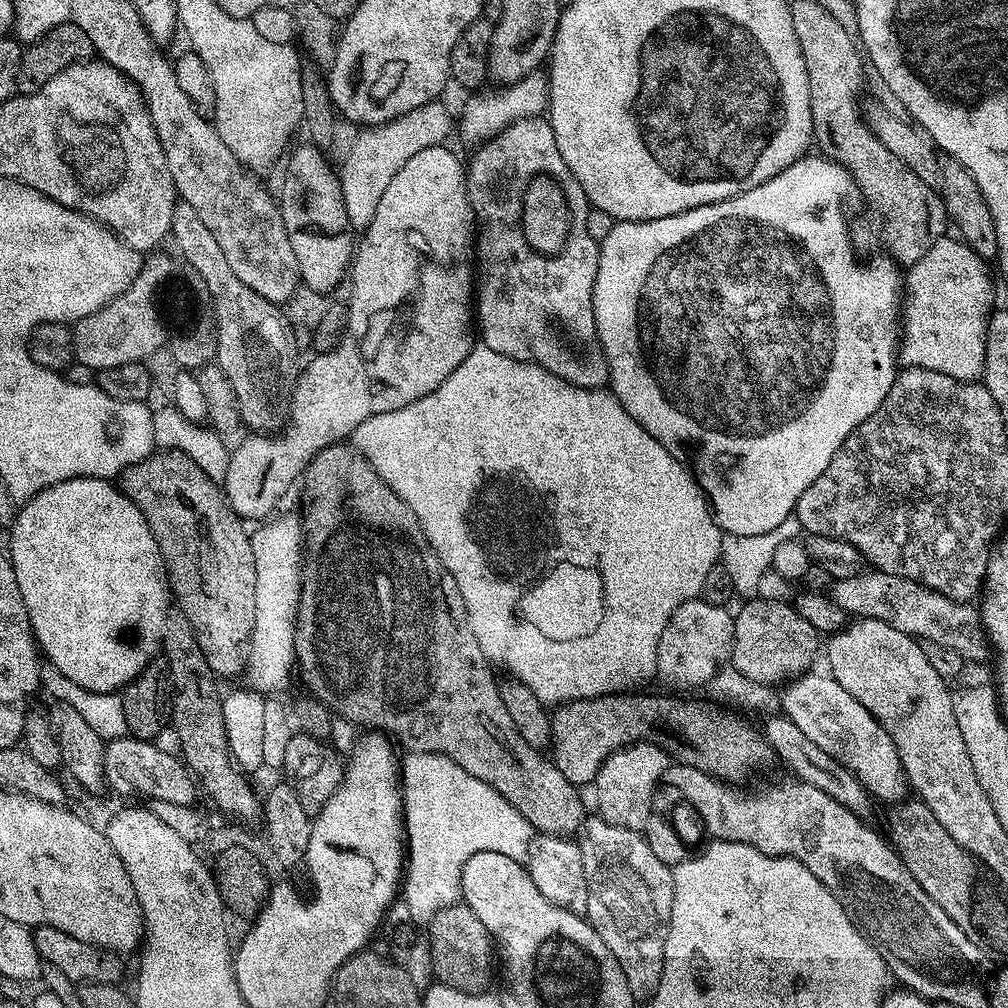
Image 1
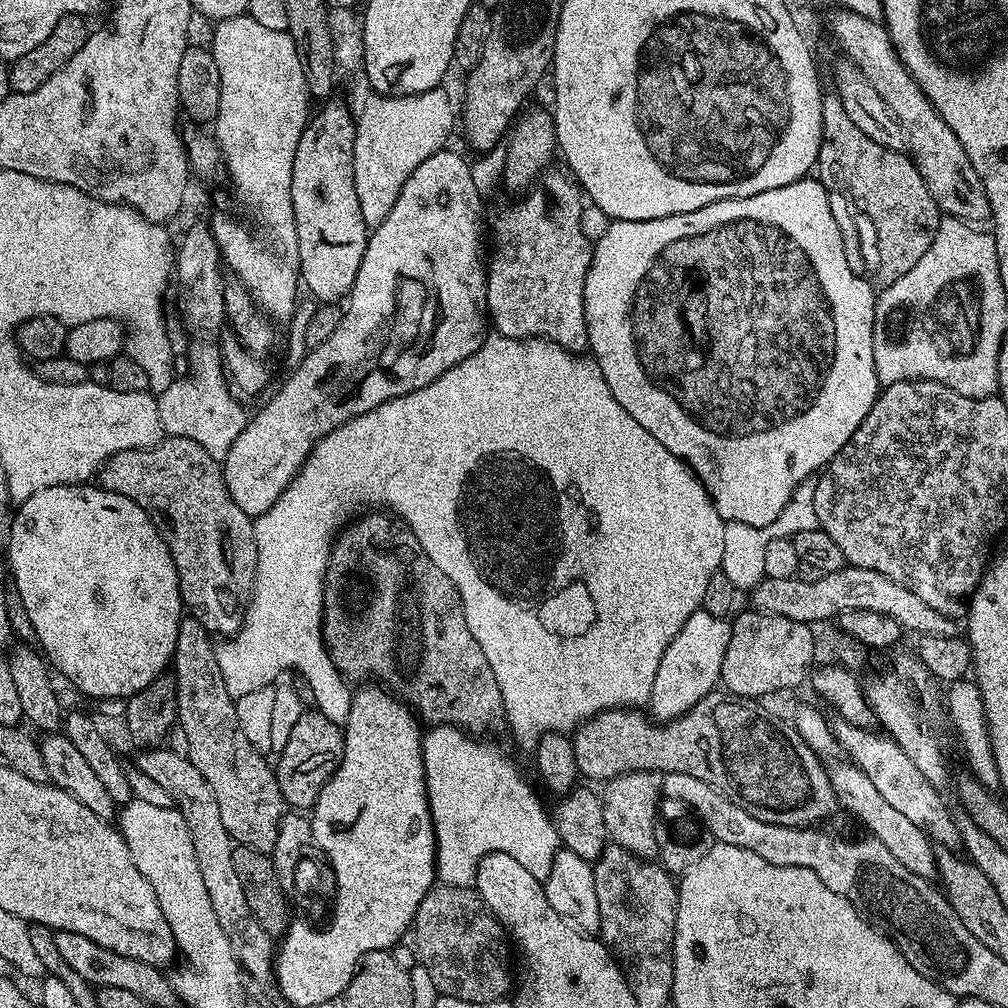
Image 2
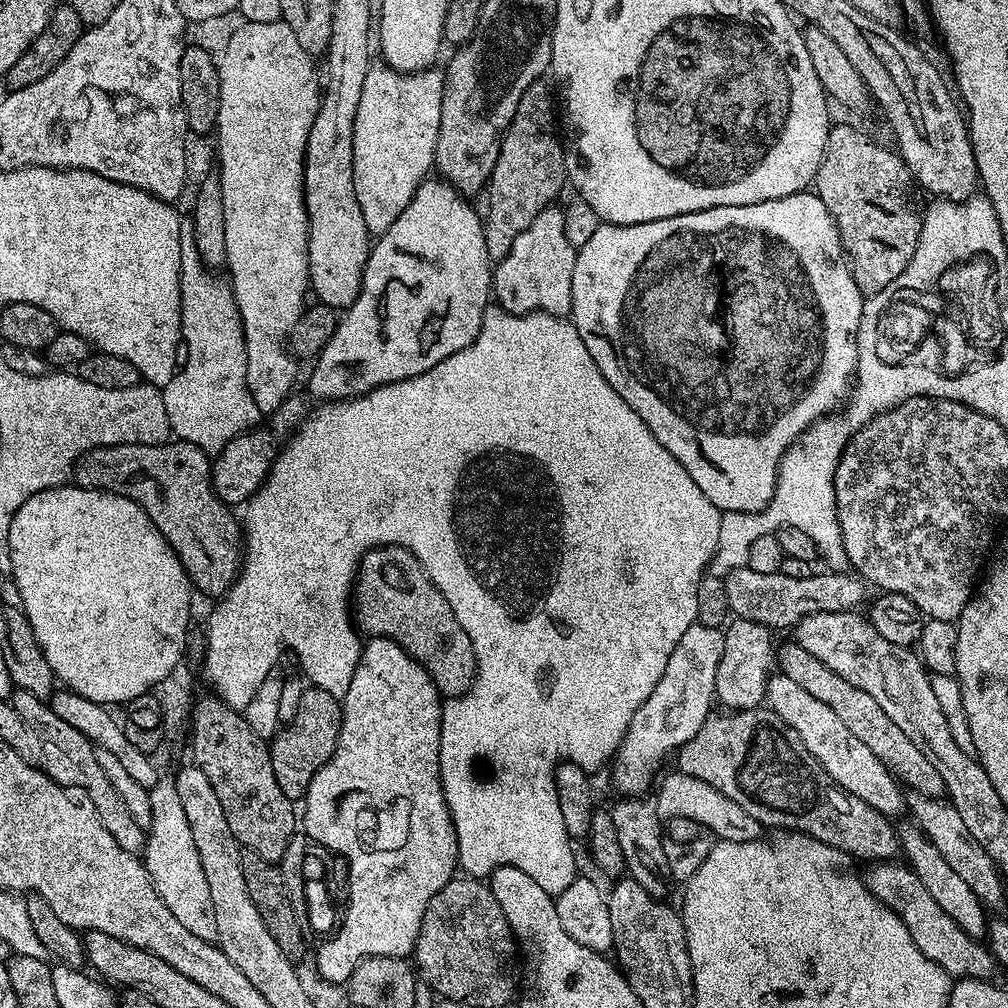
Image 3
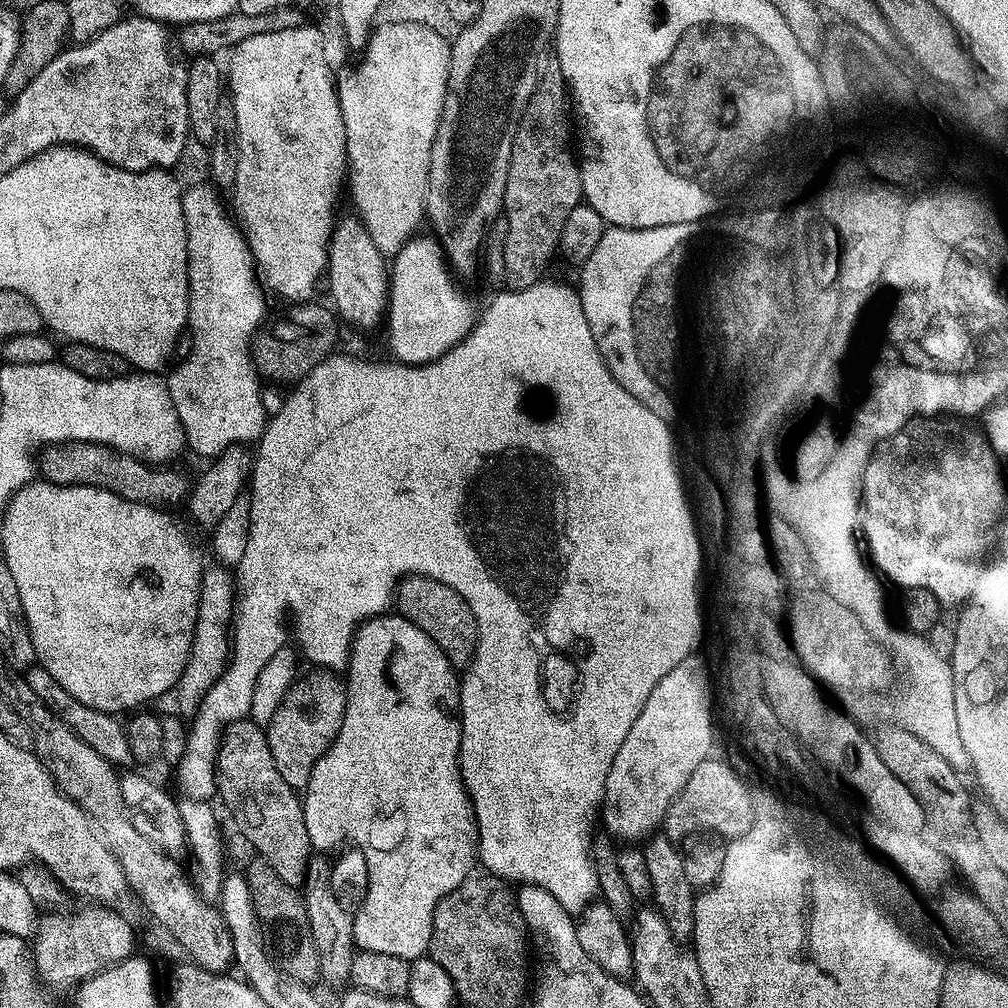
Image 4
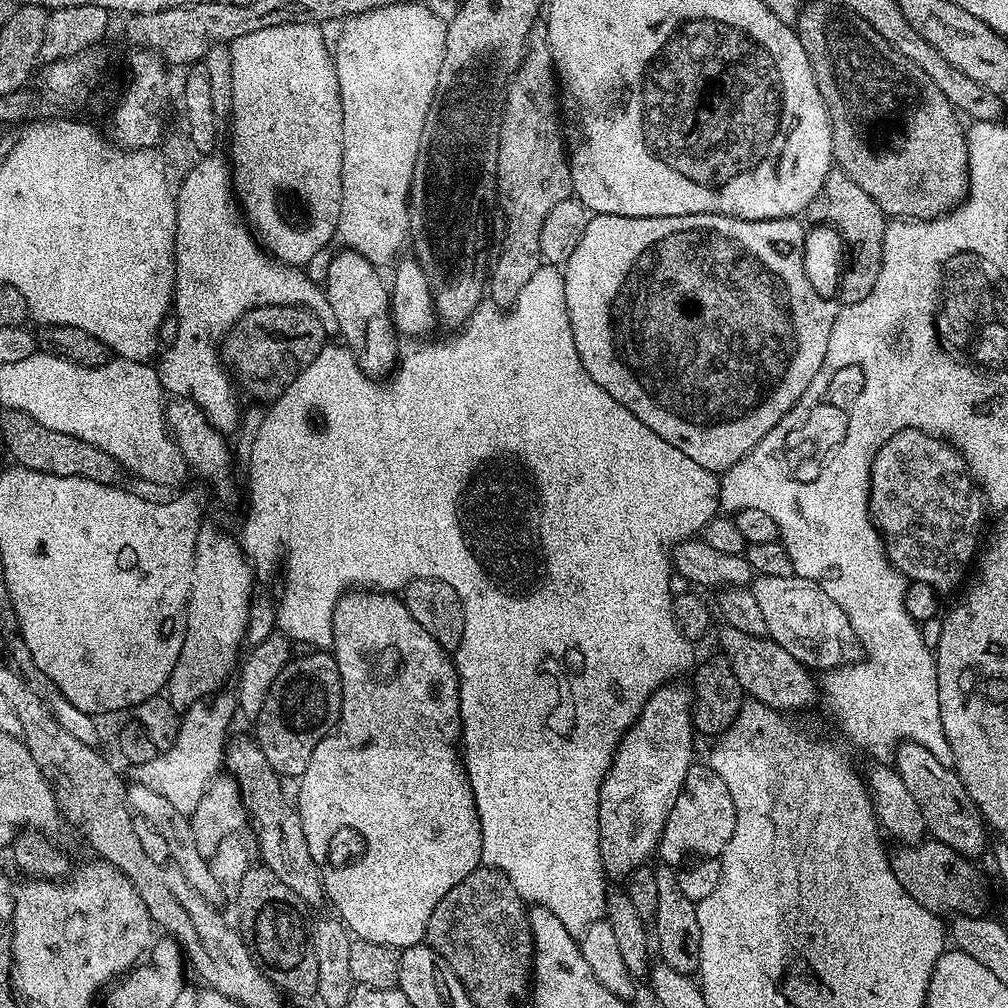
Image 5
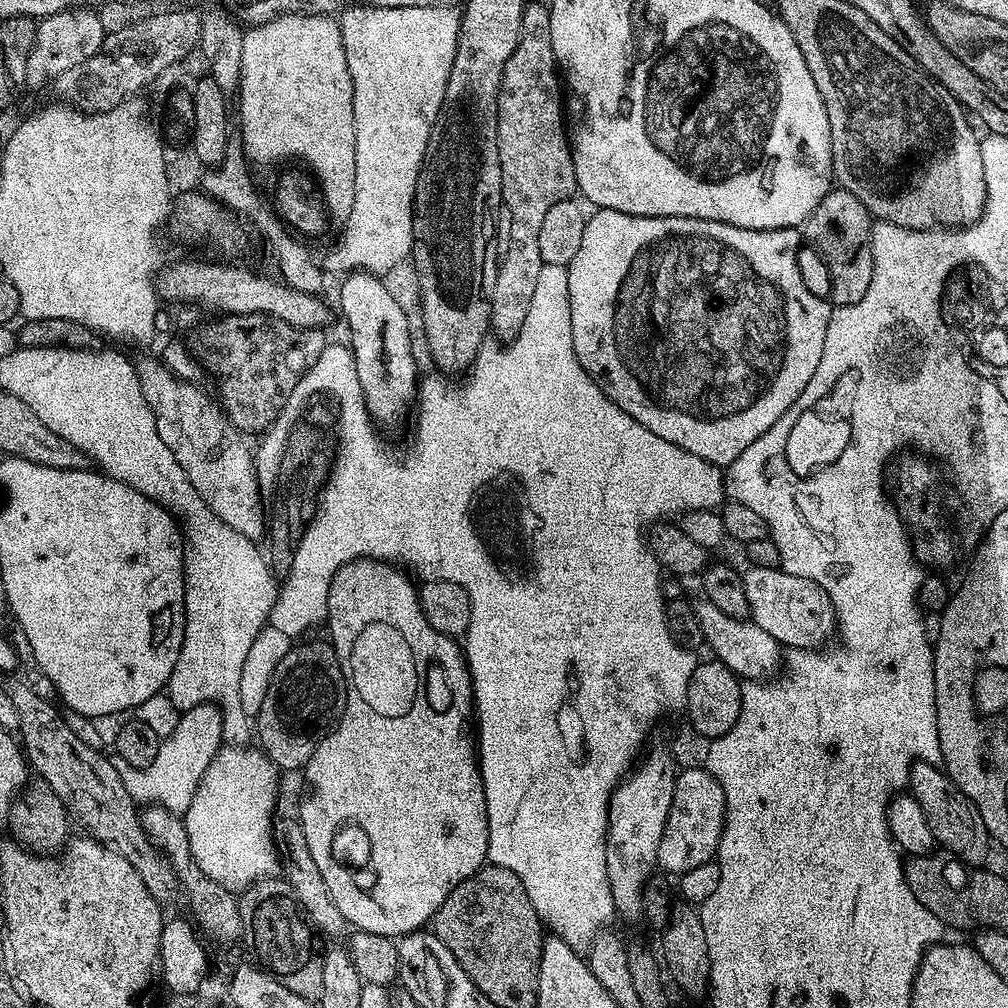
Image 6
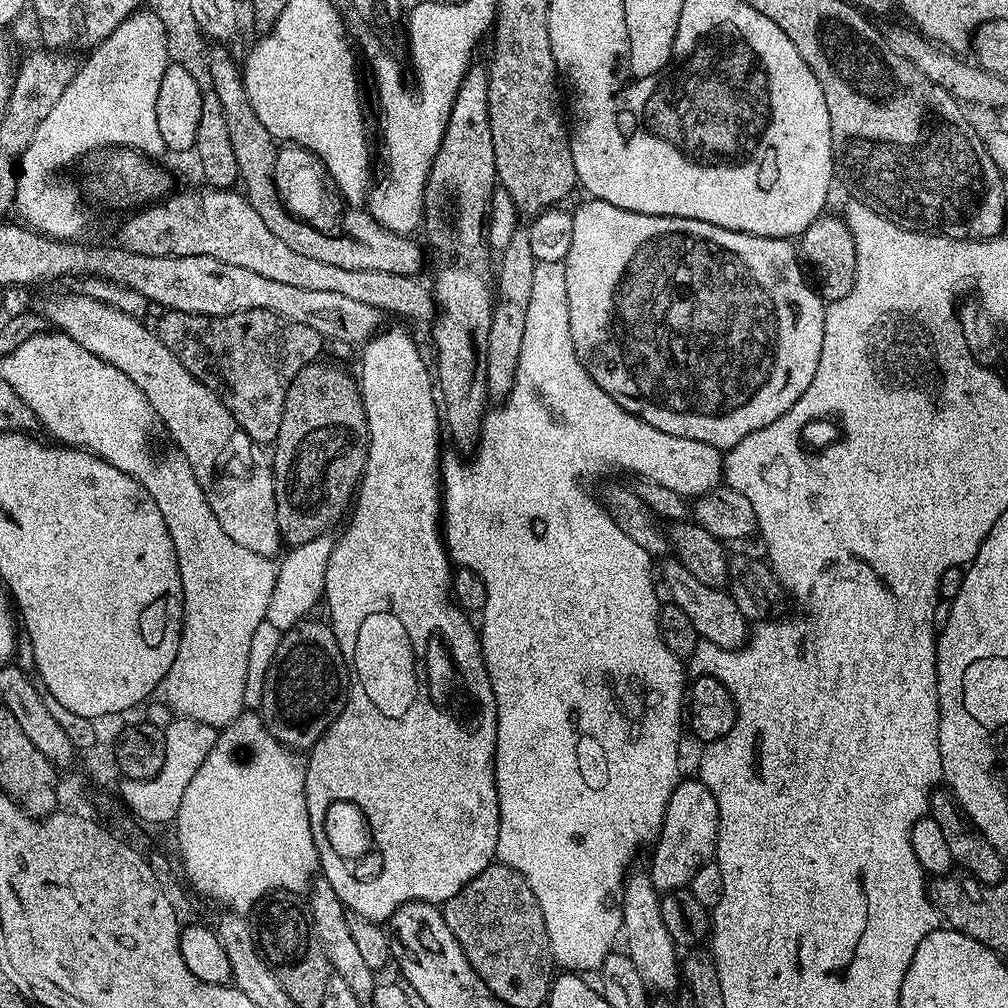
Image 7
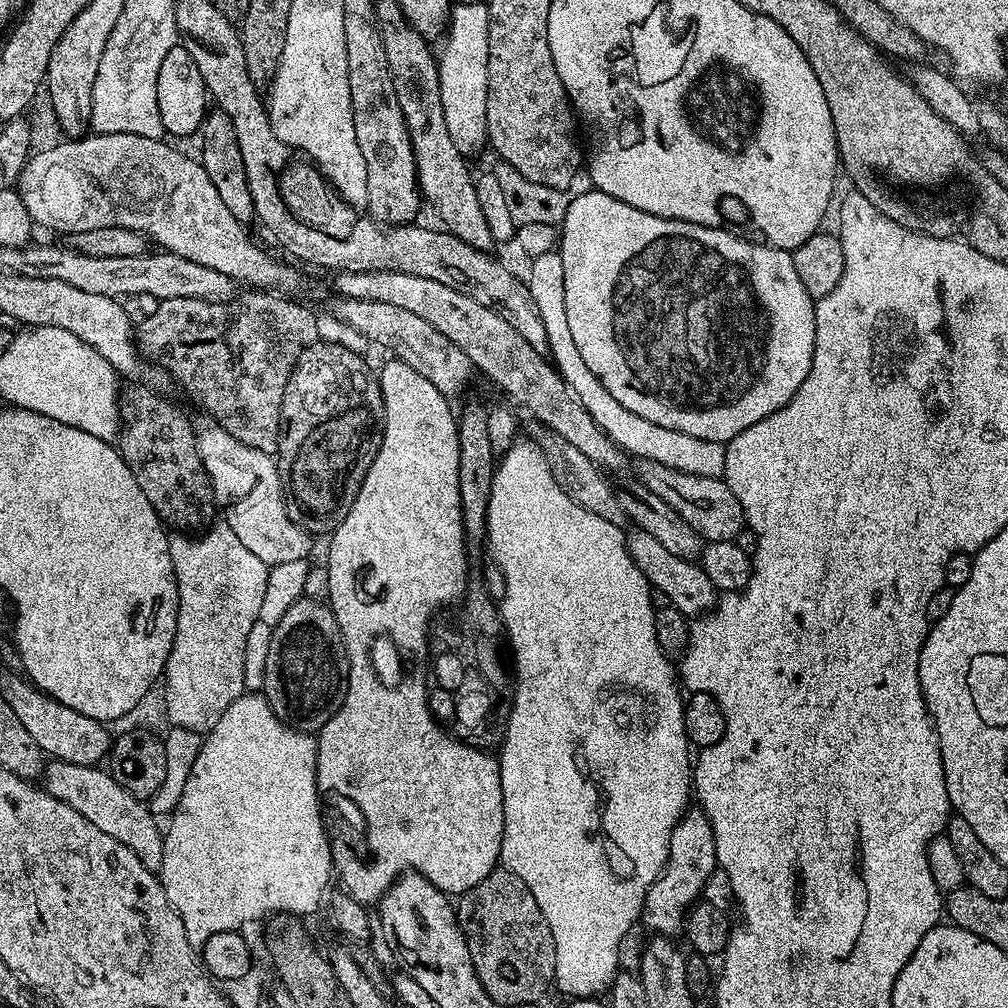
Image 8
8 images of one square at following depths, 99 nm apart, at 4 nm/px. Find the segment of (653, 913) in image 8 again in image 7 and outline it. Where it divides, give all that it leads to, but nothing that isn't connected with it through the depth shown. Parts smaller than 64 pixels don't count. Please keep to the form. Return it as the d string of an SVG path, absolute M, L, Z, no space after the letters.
M698 778L681 779L666 806L660 835L654 841L656 849L652 852L650 875L657 893L677 892L679 888L691 885L698 869L715 857L719 829L720 811L718 802L714 802L714 794L710 794L708 787Z

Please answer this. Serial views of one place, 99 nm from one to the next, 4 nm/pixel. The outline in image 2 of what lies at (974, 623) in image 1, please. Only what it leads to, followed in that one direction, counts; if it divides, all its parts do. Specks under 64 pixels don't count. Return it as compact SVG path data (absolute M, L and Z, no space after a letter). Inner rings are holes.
M845 566L838 571L824 573L816 582L802 582L796 577L788 579L770 579L765 577L755 589L750 598L758 598L761 608L770 608L770 613L778 614L794 621L818 624L824 620L837 619L848 610L875 610L878 614L890 614L901 626L908 628L920 636L954 636L957 635L957 621L946 614L938 614L934 606L922 602L914 590L906 590L894 578L886 578L886 574L878 574L878 570L866 570ZM768 598L768 604L764 604Z

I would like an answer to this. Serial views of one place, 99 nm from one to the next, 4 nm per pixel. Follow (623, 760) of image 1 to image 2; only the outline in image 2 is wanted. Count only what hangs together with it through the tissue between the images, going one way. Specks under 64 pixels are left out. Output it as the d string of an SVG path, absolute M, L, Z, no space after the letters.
M627 772L607 781L602 788L602 818L606 818L606 830L611 843L630 850L643 860L655 861L658 842L656 841L656 803L662 800L664 777L658 772Z

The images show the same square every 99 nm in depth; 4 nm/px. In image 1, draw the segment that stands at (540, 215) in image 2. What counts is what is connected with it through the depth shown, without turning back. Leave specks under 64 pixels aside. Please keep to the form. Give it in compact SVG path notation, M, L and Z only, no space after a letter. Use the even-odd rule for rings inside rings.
M544 116L526 118L522 122L512 124L511 127L500 132L494 139L481 145L475 152L477 152L476 157L473 158L472 165L470 163L467 165L466 171L469 200L478 225L478 336L479 339L480 336L484 339L481 340L483 347L498 350L498 354L506 354L515 360L530 360L533 364L541 364L543 368L550 370L556 376L579 388L604 388L609 383L608 359L604 356L598 338L598 326L594 322L594 282L598 278L600 246L598 241L590 238L590 234L586 230L586 218L590 211L590 205L578 178L574 178L570 166L566 166L562 154L558 154L558 142L554 142L554 130L551 123ZM554 176L558 176L562 182L554 182ZM556 188L558 188L560 196L550 198L550 204L546 208L546 214L544 214L544 220L542 220L542 226L540 226L540 244L536 244L534 248L528 248L524 238L522 238L520 226L518 226L520 196L526 194L526 192L542 192L542 190L554 192Z

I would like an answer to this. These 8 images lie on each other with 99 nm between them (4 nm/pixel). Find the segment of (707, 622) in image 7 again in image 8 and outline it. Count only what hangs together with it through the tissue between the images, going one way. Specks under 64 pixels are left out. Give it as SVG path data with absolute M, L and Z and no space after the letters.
M639 530L629 531L626 536L628 552L634 558L638 570L644 572L644 577L652 585L657 593L665 596L667 603L671 607L677 608L683 616L689 618L699 617L709 611L718 599L718 589L716 585L706 578L704 569L699 563L691 560L678 558L678 554L670 554L670 550L664 549L651 534Z

